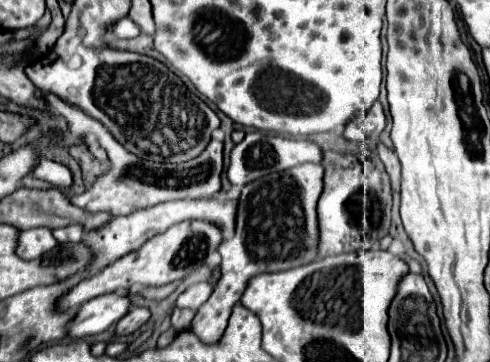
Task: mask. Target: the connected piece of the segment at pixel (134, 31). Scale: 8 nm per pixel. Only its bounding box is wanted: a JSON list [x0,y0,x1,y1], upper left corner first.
[110,16,140,38]

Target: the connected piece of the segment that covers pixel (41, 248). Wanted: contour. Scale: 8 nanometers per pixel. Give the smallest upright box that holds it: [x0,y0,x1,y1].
[16,228,56,260]

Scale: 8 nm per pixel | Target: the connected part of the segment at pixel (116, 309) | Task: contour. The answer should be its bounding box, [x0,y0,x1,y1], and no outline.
[70,292,130,338]

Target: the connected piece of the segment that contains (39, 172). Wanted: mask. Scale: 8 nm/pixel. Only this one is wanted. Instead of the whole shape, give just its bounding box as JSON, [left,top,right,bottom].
[34,158,72,188]

